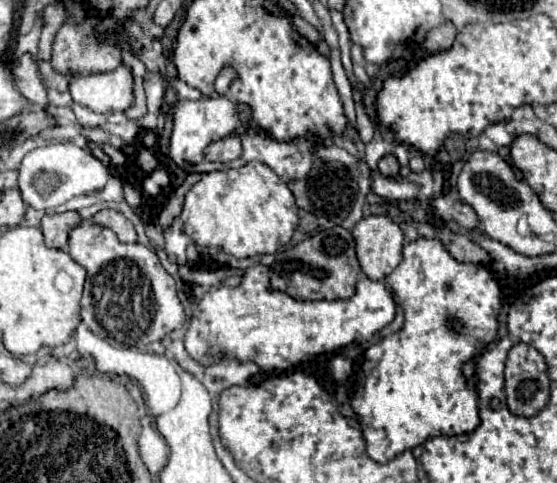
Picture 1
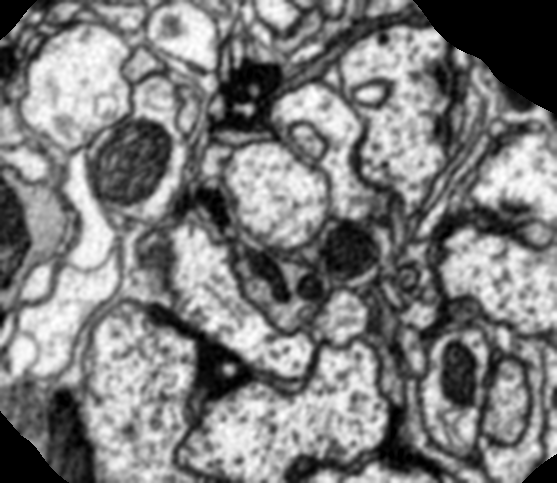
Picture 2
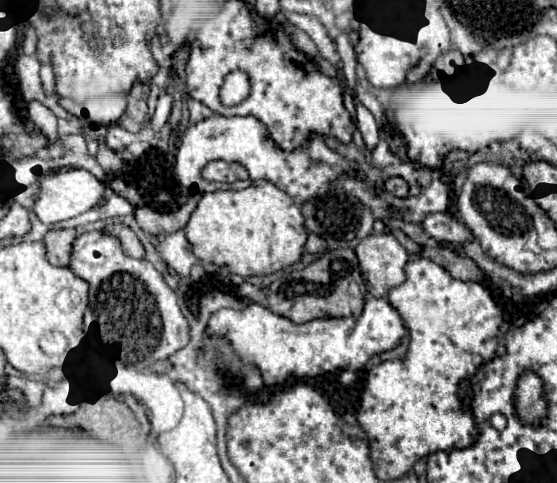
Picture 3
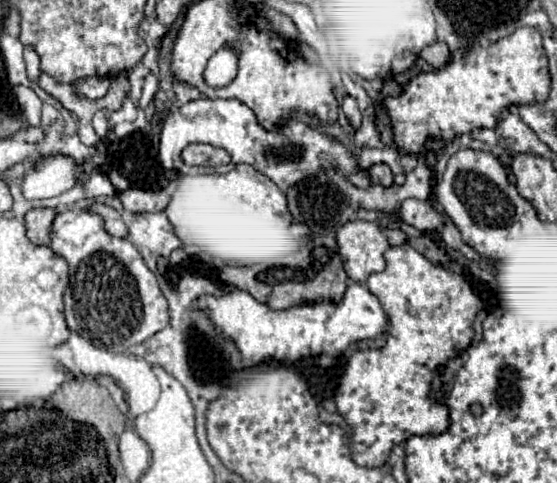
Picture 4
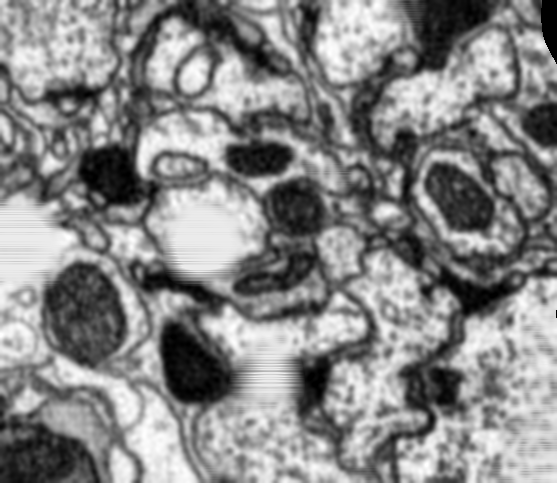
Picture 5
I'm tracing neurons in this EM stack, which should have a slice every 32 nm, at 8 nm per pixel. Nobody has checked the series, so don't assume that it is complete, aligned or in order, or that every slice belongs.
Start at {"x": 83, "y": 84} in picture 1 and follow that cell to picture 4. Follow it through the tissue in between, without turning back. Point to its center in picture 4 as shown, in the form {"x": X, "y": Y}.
{"x": 95, "y": 87}

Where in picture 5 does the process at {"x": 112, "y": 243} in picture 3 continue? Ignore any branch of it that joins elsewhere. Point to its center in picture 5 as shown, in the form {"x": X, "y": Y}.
{"x": 92, "y": 312}

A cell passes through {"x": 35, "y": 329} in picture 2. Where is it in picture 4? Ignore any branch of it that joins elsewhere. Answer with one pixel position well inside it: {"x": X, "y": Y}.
{"x": 178, "y": 462}

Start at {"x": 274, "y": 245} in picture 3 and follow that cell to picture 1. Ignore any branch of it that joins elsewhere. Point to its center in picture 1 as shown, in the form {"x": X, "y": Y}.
{"x": 247, "y": 212}

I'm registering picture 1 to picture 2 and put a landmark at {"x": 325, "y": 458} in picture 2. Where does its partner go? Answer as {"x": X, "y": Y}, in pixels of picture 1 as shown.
{"x": 472, "y": 348}

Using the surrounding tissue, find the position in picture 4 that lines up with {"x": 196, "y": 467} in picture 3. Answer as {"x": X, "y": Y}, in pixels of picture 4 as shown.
{"x": 172, "y": 449}

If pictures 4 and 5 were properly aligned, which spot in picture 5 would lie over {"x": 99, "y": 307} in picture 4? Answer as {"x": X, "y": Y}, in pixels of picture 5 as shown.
{"x": 80, "y": 321}

